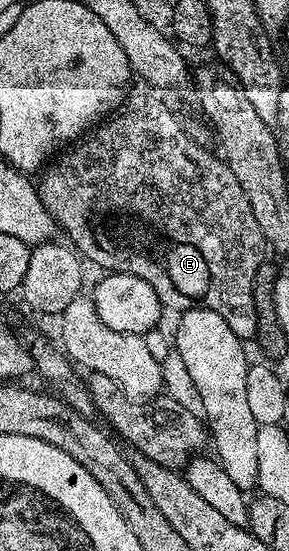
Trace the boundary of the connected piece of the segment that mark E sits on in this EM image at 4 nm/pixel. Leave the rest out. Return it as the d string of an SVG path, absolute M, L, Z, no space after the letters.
M153 91L138 92L127 95L121 108L117 109L109 118L101 121L97 126L89 129L73 146L67 147L53 162L45 165L42 176L42 188L40 184L40 195L44 206L52 213L54 219L58 221L59 229L70 235L69 243L87 261L90 260L100 267L106 268L107 273L127 272L136 278L144 278L148 286L152 286L158 295L158 301L167 309L183 307L182 300L190 300L191 305L210 308L236 334L243 342L250 342L257 337L258 319L256 318L256 306L254 305L254 290L258 276L258 267L262 264L262 248L264 241L256 217L252 212L252 206L246 200L245 192L240 186L240 182L233 176L229 168L217 155L212 156L205 152L188 133L182 129L174 112L161 100L161 95Z

